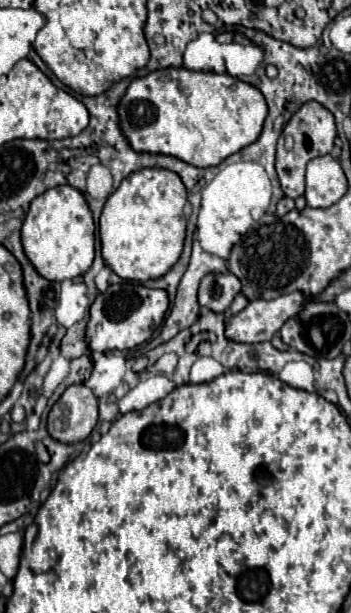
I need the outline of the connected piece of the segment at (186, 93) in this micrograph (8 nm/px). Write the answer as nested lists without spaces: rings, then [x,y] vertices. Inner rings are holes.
[[[163,68],[131,82],[127,94],[119,104],[119,116],[121,128],[133,150],[171,154],[193,166],[207,168],[221,164],[227,156],[239,152],[241,148],[253,144],[259,138],[263,122],[267,118],[267,102],[259,88],[229,74],[195,72],[187,68]]]

